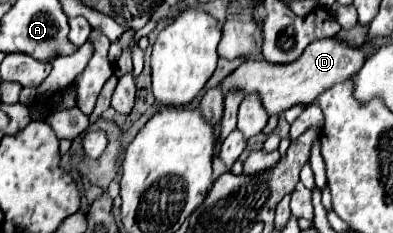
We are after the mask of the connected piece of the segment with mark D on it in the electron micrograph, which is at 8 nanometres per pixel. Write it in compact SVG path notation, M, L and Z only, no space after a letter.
M336 36L334 38L322 38L322 40L316 40L312 42L304 54L292 62L292 64L284 64L284 66L276 66L276 64L270 64L270 62L264 62L264 60L252 60L248 58L238 70L234 70L220 86L226 90L244 90L244 94L252 94L252 92L258 92L260 98L262 98L262 104L266 108L266 112L272 116L272 114L280 114L296 104L314 104L314 100L324 92L328 90L330 86L334 86L336 82L342 82L342 80L350 80L354 74L358 74L358 70L362 68L364 60L368 58L368 54L372 52L374 48L358 48L358 46L352 46L344 40L338 40Z

